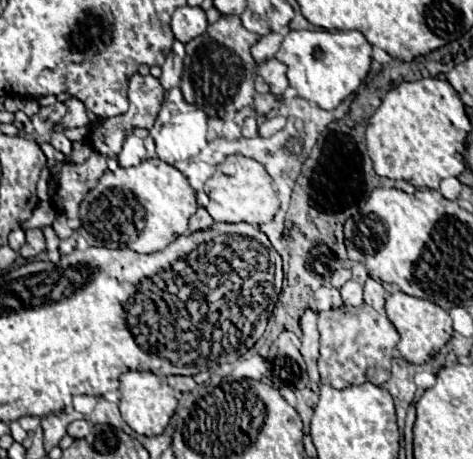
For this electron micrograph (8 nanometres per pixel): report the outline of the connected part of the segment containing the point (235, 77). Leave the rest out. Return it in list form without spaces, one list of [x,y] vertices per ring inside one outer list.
[[[221,15],[221,19],[213,25],[207,27],[207,31],[195,39],[191,39],[187,45],[185,45],[185,69],[183,69],[183,77],[181,77],[181,93],[183,93],[183,99],[189,103],[189,105],[195,105],[199,107],[207,117],[213,117],[213,113],[217,117],[223,117],[225,115],[233,115],[237,113],[239,109],[247,107],[253,103],[253,95],[255,95],[255,87],[253,87],[253,81],[257,77],[257,63],[251,55],[251,47],[259,41],[261,37],[257,33],[251,33],[243,27],[241,19],[237,15]]]

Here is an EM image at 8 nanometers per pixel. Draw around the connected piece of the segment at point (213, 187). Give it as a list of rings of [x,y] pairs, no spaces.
[[[229,155],[223,163],[215,167],[215,173],[207,179],[203,189],[209,197],[207,211],[215,221],[223,221],[223,223],[245,221],[251,225],[261,225],[261,223],[269,223],[273,215],[279,211],[279,199],[277,193],[273,191],[265,167],[251,157]]]

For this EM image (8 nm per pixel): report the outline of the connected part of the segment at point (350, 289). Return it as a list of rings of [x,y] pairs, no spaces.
[[[347,281],[343,287],[341,287],[341,297],[343,297],[343,303],[347,307],[351,305],[363,305],[363,287],[355,281]]]

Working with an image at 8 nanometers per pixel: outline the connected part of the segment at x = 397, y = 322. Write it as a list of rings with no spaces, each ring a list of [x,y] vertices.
[[[399,291],[399,293],[393,293],[387,297],[385,309],[387,309],[389,321],[395,325],[395,329],[401,335],[401,341],[397,343],[397,351],[401,353],[401,357],[405,361],[409,361],[413,365],[427,363],[431,357],[435,357],[439,353],[439,349],[453,335],[449,313],[427,299],[417,299],[417,297],[411,297],[411,295],[405,295]]]

